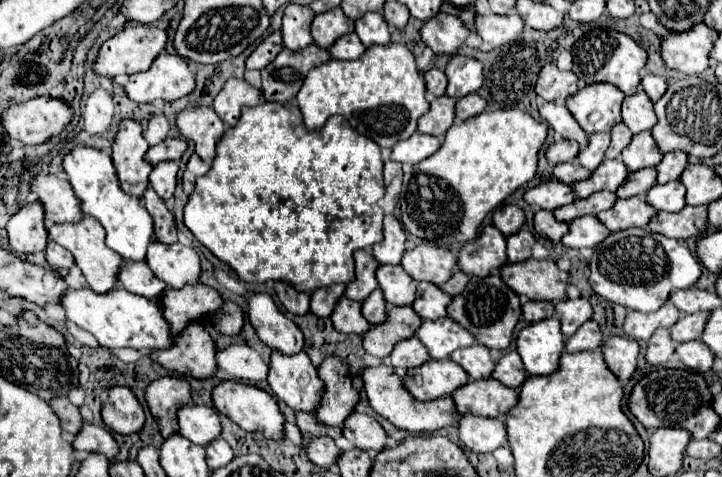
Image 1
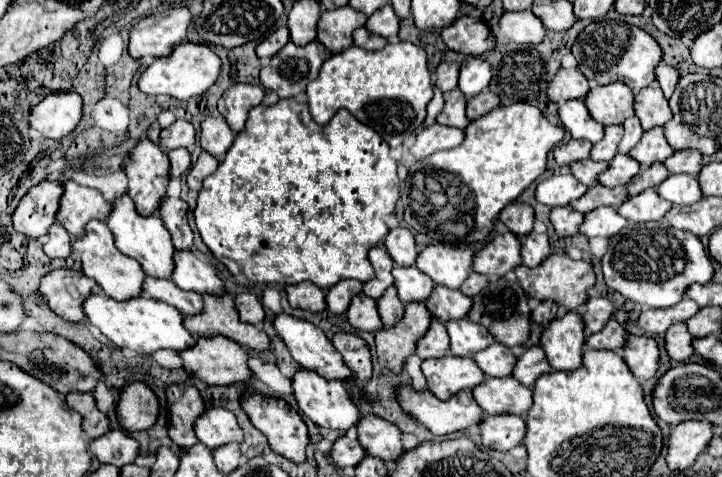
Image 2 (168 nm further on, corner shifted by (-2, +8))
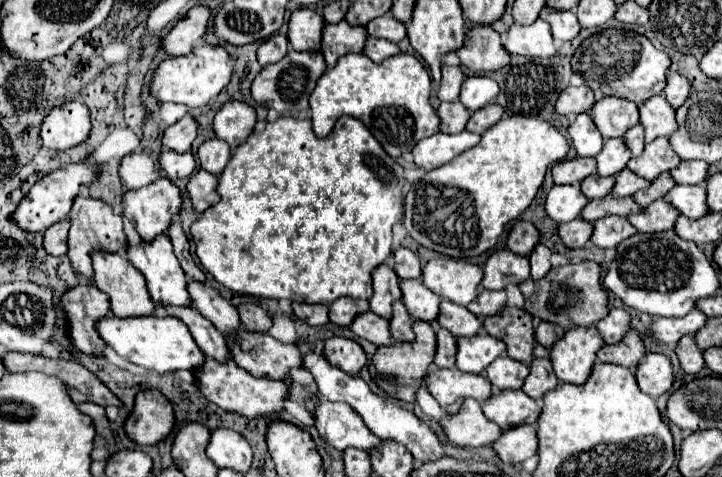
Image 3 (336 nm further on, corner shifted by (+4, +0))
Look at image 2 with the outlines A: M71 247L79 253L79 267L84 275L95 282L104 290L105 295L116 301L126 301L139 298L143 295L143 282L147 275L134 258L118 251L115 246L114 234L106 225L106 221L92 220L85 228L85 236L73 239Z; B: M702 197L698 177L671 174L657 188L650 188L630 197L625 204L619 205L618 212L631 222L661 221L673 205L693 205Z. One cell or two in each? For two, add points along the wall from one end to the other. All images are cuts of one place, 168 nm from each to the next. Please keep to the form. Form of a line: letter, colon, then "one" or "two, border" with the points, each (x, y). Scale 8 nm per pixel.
A: one
B: two, border (657, 188), (657, 192), (673, 204)

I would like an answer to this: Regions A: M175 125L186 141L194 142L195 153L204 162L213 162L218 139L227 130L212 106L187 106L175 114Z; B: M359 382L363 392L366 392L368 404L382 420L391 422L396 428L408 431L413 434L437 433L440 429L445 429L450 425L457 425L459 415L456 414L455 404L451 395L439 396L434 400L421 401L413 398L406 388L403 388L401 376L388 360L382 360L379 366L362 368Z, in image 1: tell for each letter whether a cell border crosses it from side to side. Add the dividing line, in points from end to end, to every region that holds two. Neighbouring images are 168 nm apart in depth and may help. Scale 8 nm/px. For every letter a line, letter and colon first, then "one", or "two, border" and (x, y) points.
A: one
B: one

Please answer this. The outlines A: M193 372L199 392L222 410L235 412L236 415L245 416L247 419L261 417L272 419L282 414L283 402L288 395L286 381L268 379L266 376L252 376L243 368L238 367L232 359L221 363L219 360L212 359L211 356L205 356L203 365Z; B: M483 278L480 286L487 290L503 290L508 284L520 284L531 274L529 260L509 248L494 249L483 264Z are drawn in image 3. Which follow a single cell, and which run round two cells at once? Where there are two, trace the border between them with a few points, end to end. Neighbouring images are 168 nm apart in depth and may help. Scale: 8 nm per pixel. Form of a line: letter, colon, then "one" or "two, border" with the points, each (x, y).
A: one
B: one

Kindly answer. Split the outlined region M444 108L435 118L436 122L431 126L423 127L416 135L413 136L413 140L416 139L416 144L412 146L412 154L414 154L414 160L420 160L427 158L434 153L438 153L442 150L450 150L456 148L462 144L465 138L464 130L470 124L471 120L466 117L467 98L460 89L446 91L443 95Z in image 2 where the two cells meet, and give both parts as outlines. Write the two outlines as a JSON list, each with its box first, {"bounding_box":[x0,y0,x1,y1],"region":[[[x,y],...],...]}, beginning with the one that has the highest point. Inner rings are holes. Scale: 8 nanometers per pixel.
[{"bounding_box":[435,89,471,130],"region":[[[460,89],[446,91],[443,95],[444,108],[435,118],[438,124],[465,130],[471,120],[466,117],[467,98]]]},{"bounding_box":[412,122,465,160],"region":[[[435,122],[431,126],[423,127],[413,136],[413,140],[416,139],[416,144],[412,146],[413,158],[420,160],[439,151],[456,148],[462,144],[464,138],[465,132],[461,128],[443,126]]]}]

